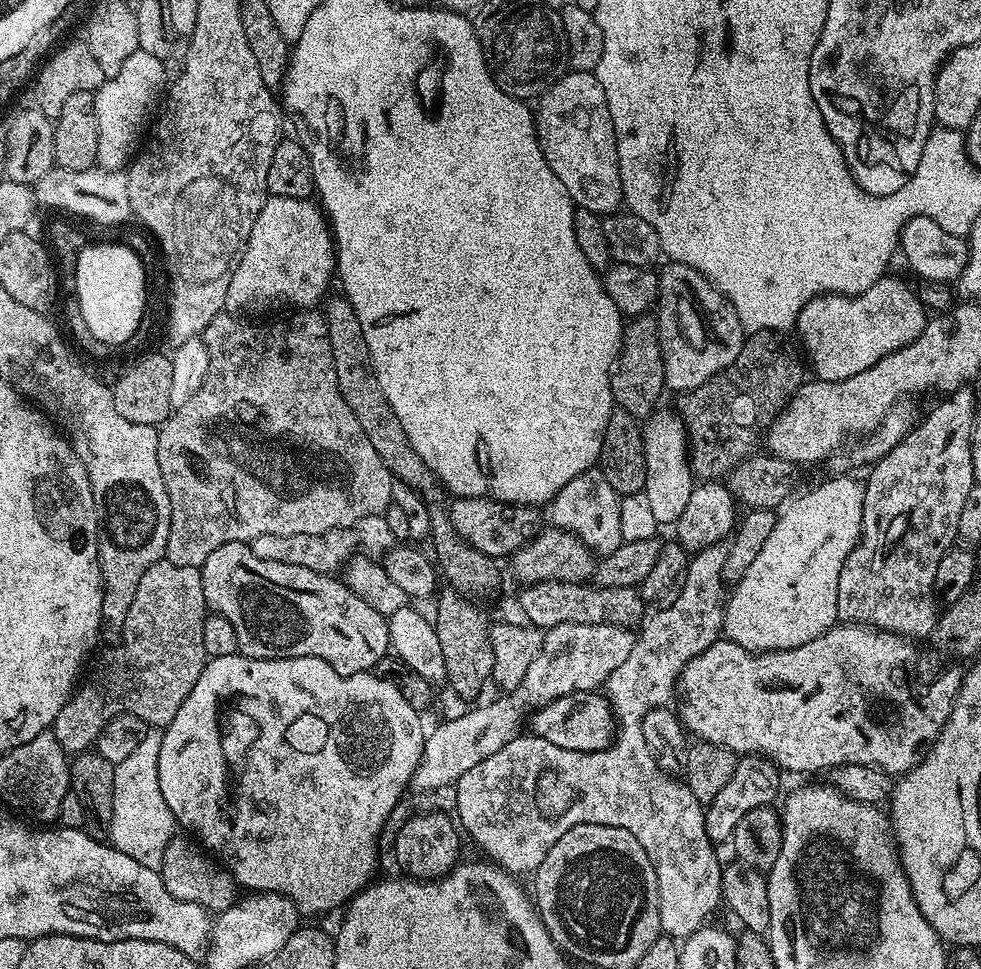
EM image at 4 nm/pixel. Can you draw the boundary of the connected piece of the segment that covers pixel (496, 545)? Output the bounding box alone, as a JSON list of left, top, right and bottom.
[447,496,541,558]

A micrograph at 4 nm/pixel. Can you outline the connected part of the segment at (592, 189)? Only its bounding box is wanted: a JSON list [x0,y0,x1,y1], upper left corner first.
[534,71,624,218]

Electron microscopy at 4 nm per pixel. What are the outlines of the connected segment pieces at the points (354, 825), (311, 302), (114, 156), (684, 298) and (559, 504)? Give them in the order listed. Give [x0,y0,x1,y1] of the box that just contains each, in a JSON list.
[[158,656,426,913],[224,196,336,314],[94,49,167,171],[654,262,746,394],[550,467,624,557]]

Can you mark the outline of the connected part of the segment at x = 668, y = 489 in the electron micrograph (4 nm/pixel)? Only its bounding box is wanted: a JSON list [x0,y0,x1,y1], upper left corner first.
[643,410,695,526]

